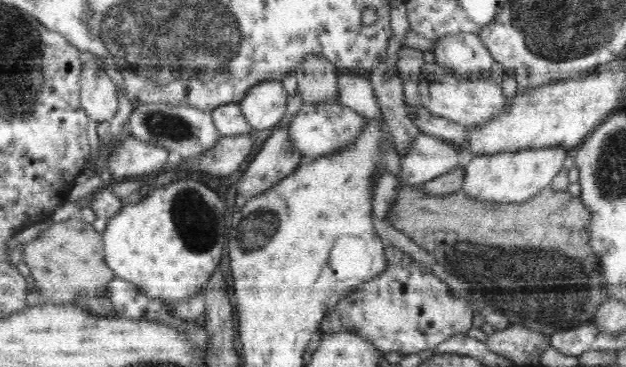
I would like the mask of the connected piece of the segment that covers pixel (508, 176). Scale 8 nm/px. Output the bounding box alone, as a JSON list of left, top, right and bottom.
[461,148,570,203]

